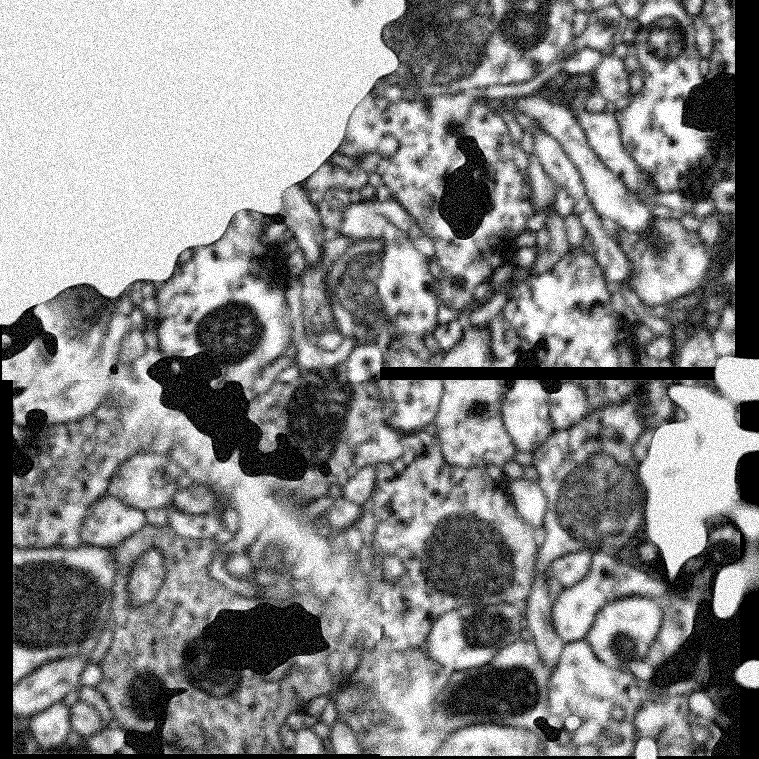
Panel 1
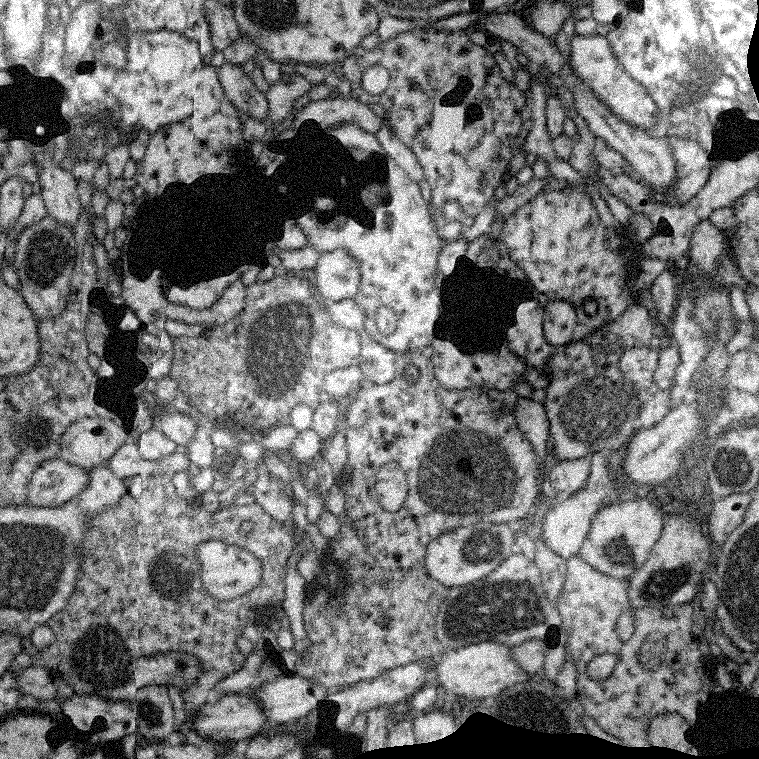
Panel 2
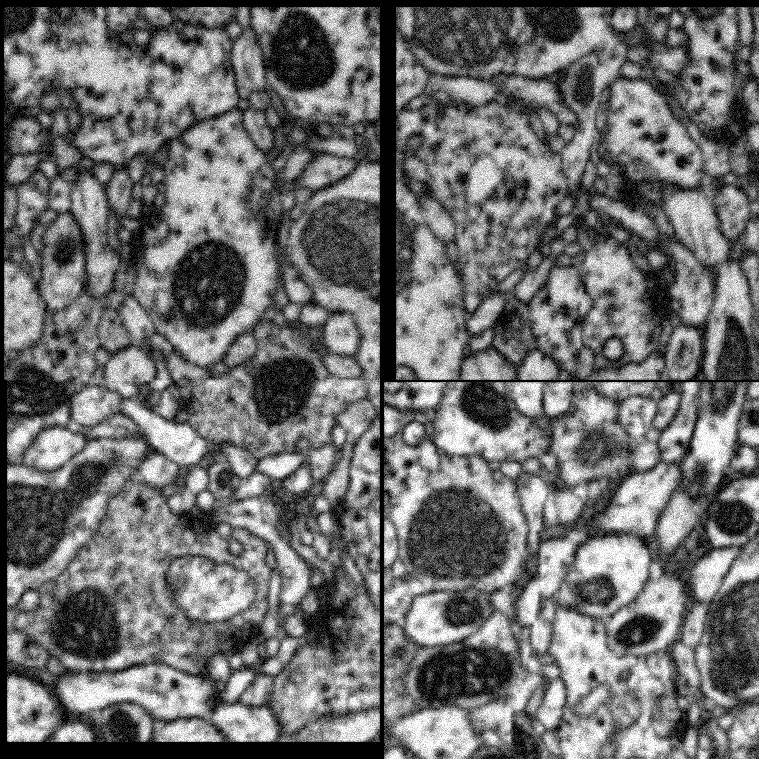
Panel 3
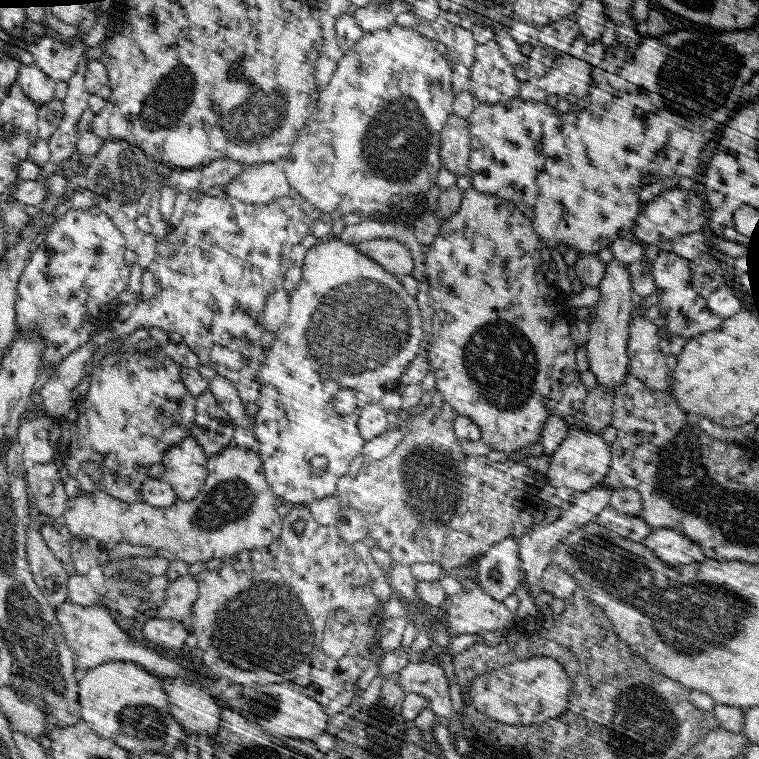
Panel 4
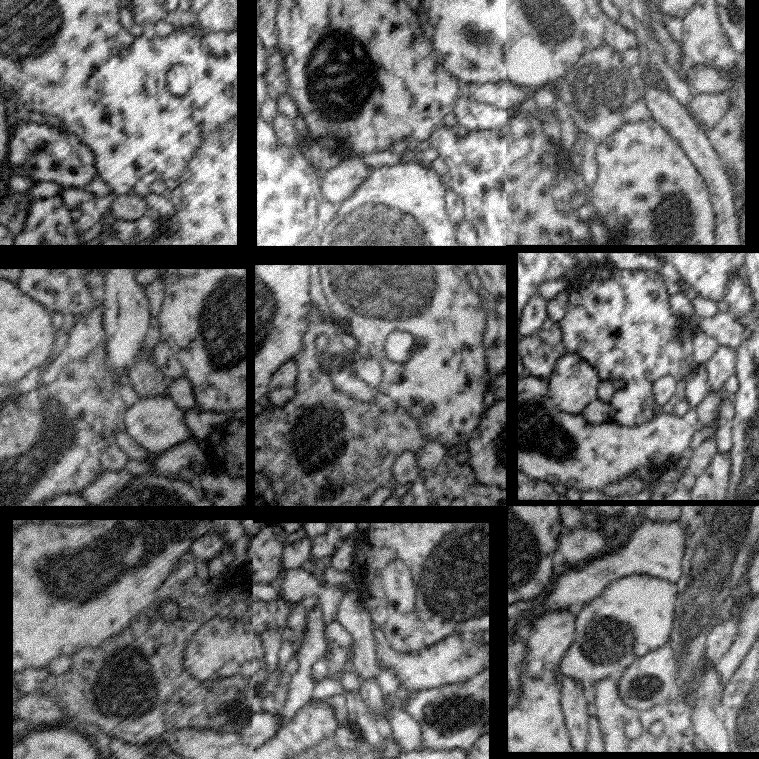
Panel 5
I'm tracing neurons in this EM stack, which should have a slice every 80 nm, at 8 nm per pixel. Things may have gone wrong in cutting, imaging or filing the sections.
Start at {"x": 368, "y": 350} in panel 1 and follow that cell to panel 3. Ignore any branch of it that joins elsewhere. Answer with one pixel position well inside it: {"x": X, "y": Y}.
{"x": 341, "y": 336}

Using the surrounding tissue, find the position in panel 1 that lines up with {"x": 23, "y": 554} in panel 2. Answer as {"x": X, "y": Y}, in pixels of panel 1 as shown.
{"x": 69, "y": 591}

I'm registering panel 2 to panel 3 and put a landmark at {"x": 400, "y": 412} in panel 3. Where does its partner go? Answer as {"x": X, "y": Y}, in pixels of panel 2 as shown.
{"x": 397, "y": 356}

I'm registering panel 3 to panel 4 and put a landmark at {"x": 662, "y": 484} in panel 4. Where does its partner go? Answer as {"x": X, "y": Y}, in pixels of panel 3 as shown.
{"x": 53, "y": 388}

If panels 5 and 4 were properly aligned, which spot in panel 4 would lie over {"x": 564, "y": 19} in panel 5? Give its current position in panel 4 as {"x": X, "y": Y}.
{"x": 153, "y": 103}

